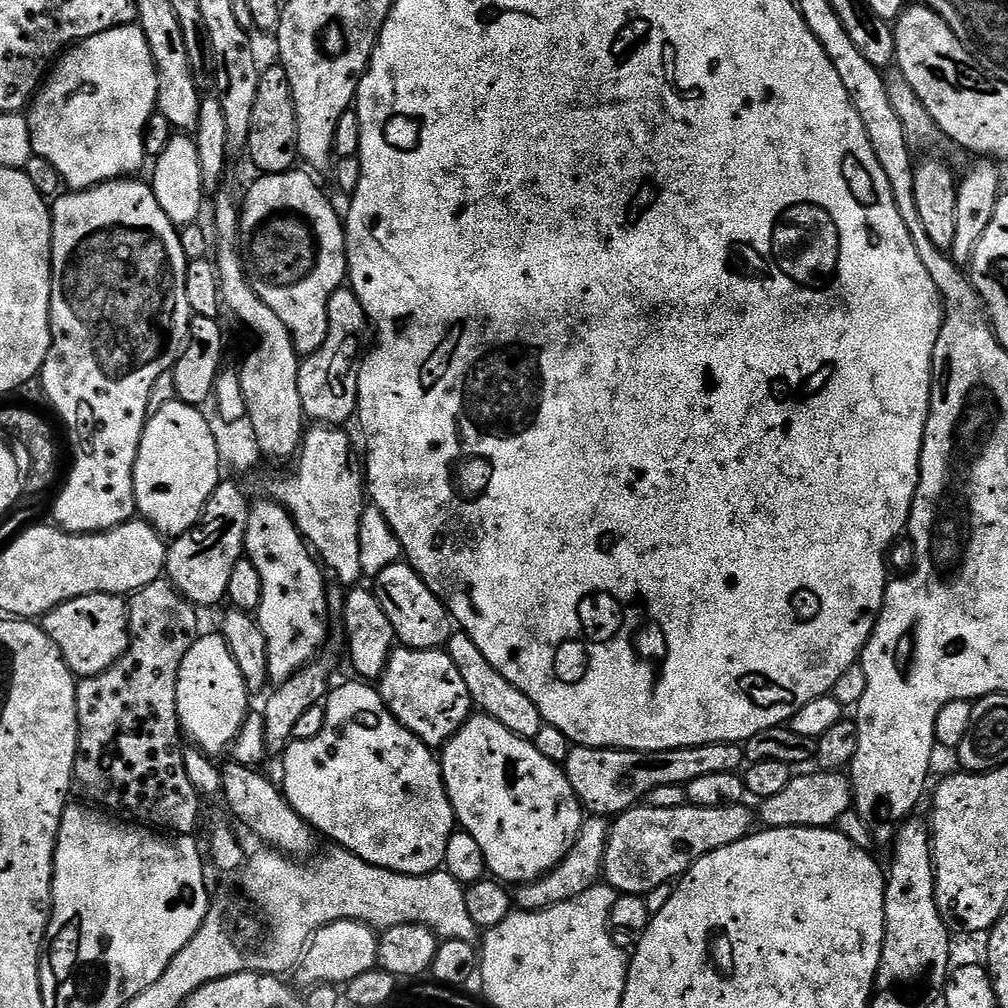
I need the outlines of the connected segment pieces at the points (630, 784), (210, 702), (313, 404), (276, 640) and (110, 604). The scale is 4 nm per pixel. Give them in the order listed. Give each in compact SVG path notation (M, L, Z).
M703 744L693 748L678 750L662 750L661 752L631 752L625 748L582 748L573 747L568 760L562 765L568 775L574 794L580 799L581 805L591 815L605 818L615 817L621 812L635 808L658 786L687 786L694 778L702 778L702 774L730 774L740 772L745 767L746 757L743 747L734 744Z
M219 634L201 635L194 646L190 646L190 654L182 658L182 666L178 670L176 713L181 733L187 739L189 736L192 739L189 741L202 752L227 753L248 717L248 699L250 693L242 678L242 670L238 670L238 662L234 662L234 654L230 654L224 637Z
M351 287L337 288L328 300L328 333L326 342L316 352L303 357L298 370L298 394L302 398L305 417L320 426L344 426L357 415L358 378L365 355L364 339L370 336L370 321L362 302Z
M275 499L260 500L251 505L246 522L246 538L244 550L247 559L258 570L262 578L262 598L260 606L254 613L254 619L259 624L262 634L266 634L266 658L268 659L268 679L273 685L279 686L292 677L299 668L313 663L328 636L328 589L324 584L325 569L318 563L317 557L310 551L300 531L296 529L296 521L290 513L276 503Z
M91 592L82 598L68 600L59 604L54 610L50 610L42 618L42 627L55 644L60 647L60 653L68 669L77 677L97 676L105 672L128 648L128 600L123 595L111 592Z

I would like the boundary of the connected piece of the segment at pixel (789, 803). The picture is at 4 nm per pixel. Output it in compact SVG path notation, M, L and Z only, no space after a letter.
M815 770L805 776L793 775L792 781L774 798L759 805L758 820L764 828L831 828L853 807L852 781L840 770Z

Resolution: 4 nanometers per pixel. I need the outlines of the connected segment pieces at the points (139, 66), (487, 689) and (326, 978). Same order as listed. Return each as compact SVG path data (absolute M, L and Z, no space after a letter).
M139 23L123 24L81 40L71 45L56 62L56 69L49 74L48 81L40 88L40 93L31 97L30 107L26 112L33 153L46 158L46 162L50 162L50 166L54 166L54 170L61 174L139 173L136 171L143 166L144 160L146 161L144 131L146 122L156 112L158 84L154 58Z
M463 630L453 631L446 651L450 654L454 666L458 666L458 674L462 674L462 679L466 681L466 690L470 690L473 705L483 715L502 722L502 726L506 726L506 730L516 736L521 736L523 740L533 740L545 724L538 706L534 706L534 702L530 702L530 698L526 698L526 694L518 690L518 686L506 682L506 678L502 678L502 674L498 674L498 670L494 670L490 662L486 662L486 654L482 654L482 650L474 646L472 639Z
M339 920L322 926L312 935L307 948L300 956L300 963L294 969L294 977L303 986L335 984L346 986L358 974L366 974L377 967L378 932L369 924L357 920Z

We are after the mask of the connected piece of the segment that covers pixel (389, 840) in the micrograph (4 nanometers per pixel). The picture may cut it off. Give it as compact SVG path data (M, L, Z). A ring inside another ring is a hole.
M355 682L356 684L344 684L341 688L333 687L326 697L324 713L326 722L318 734L309 740L292 740L286 751L284 759L284 784L282 791L288 799L288 804L305 820L317 833L329 836L333 845L345 848L354 853L358 858L370 862L379 868L385 868L391 872L401 872L407 876L425 876L437 871L443 865L446 858L446 846L450 842L453 832L457 831L458 821L456 811L452 809L452 803L448 797L448 791L444 785L444 771L440 769L440 761L437 753L422 743L410 730L406 730L394 718L394 714L384 704L379 691L371 683Z

